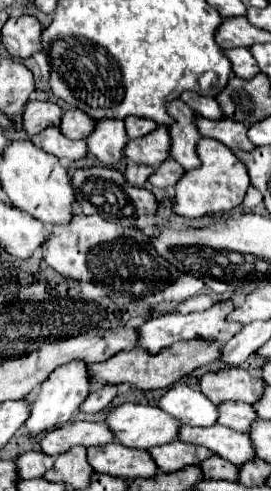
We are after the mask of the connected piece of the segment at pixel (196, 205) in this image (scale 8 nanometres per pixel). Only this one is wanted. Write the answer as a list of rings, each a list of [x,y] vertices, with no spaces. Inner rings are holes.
[[[200,139],[196,155],[202,161],[202,165],[198,169],[186,171],[182,179],[176,183],[172,211],[188,219],[198,219],[204,215],[226,213],[232,207],[240,205],[250,185],[250,177],[246,173],[246,167],[236,159],[236,155],[228,147],[222,147],[222,143],[218,143],[216,139]]]

